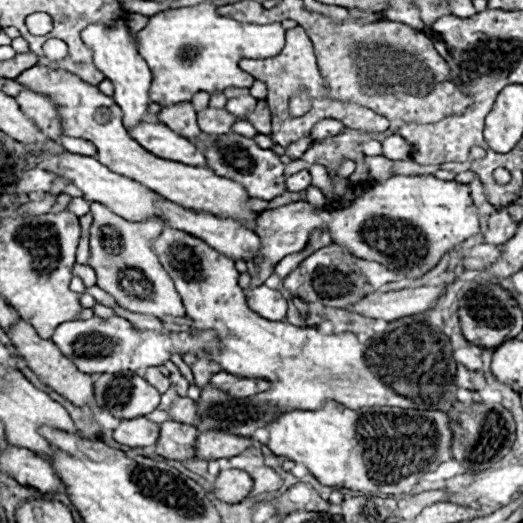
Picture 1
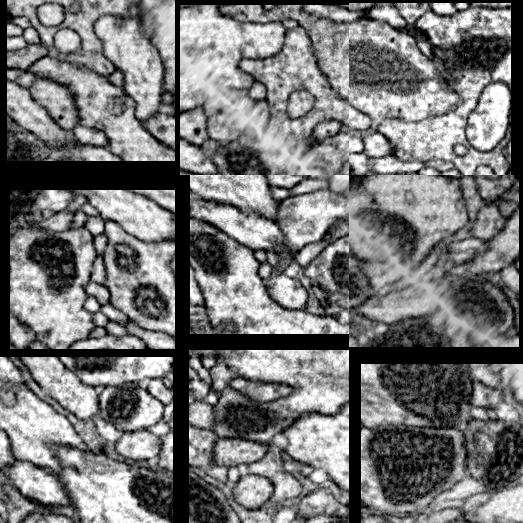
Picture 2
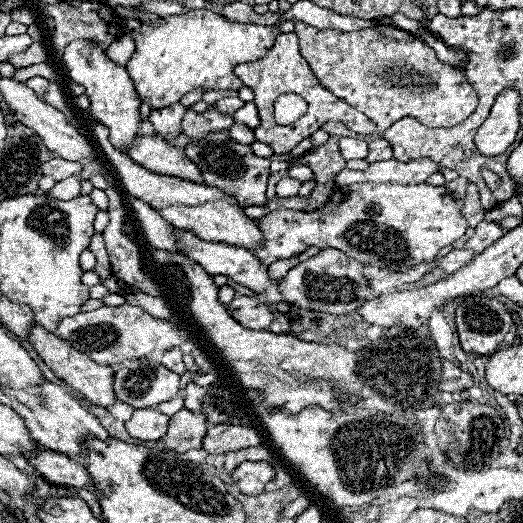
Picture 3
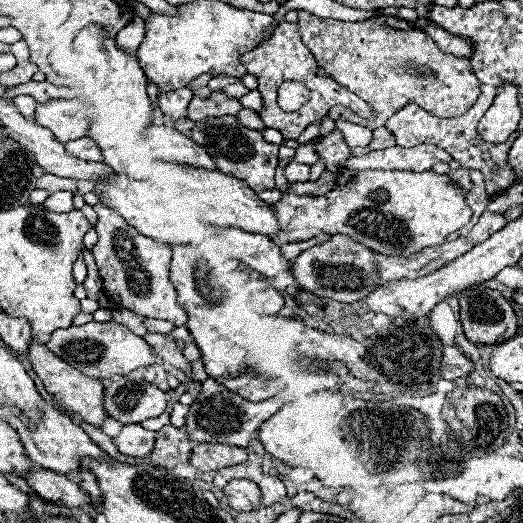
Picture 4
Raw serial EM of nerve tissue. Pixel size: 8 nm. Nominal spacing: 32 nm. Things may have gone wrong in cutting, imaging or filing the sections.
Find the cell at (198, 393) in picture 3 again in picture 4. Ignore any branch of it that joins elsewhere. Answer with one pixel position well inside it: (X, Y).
(179, 417)

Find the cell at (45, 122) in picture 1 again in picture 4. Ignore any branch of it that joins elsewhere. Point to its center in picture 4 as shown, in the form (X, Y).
(70, 120)

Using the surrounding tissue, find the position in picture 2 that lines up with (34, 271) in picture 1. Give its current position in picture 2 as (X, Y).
(48, 290)

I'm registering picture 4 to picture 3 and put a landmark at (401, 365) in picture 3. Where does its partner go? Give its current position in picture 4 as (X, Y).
(405, 353)

